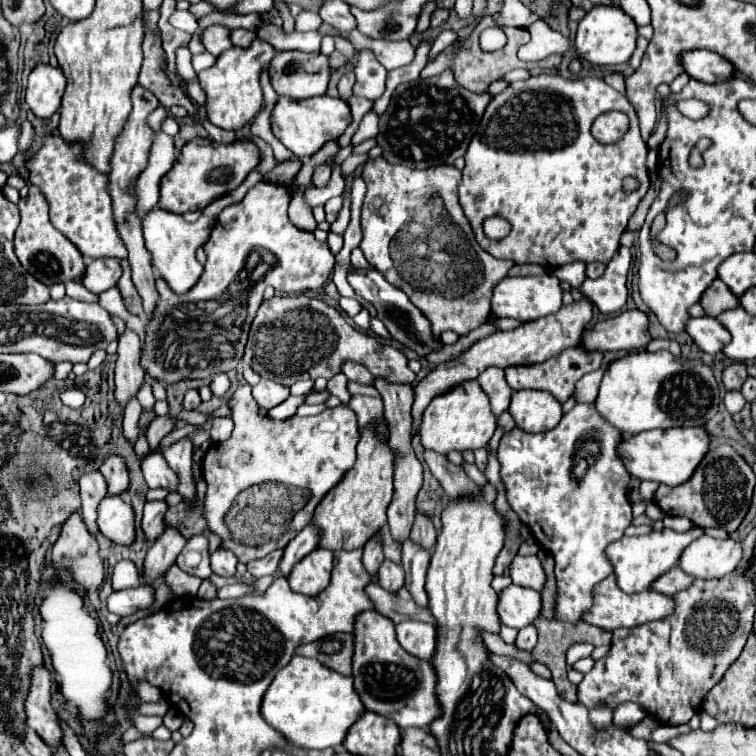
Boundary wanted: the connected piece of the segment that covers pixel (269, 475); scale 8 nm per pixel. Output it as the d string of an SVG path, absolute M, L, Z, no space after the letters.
M240 386L232 398L228 400L232 410L230 418L234 420L232 436L224 442L212 444L202 460L202 476L206 480L206 498L204 498L204 518L208 530L220 536L220 546L228 548L236 554L236 558L244 564L256 558L264 558L276 548L282 548L282 538L278 542L268 542L262 548L244 546L230 540L230 532L226 532L226 508L234 502L234 496L248 488L250 484L262 484L264 480L278 480L282 484L294 484L298 488L308 488L312 492L310 504L298 512L290 524L292 538L300 532L314 514L314 508L320 500L344 478L344 474L352 468L356 460L356 444L358 444L358 422L356 414L340 404L336 408L328 408L318 416L292 416L286 420L274 420L266 414L260 414L260 406L252 398L252 386Z

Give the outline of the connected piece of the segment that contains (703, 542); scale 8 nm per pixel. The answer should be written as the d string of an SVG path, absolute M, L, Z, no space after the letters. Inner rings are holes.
M700 536L686 548L680 560L680 568L694 578L722 578L736 570L742 560L742 546L734 538L718 540Z

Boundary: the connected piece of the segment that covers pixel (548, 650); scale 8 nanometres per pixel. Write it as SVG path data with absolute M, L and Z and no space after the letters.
M538 618L534 620L534 626L538 630L538 644L536 648L532 650L532 658L536 662L542 662L544 666L550 668L552 672L552 682L556 684L558 688L558 694L564 698L564 700L574 700L574 692L576 692L576 686L566 678L566 672L568 672L568 666L566 666L566 648L570 648L570 644L582 640L582 642L594 642L594 646L610 646L612 642L612 632L608 630L602 630L602 628L596 628L592 624L558 624L556 620L546 620L546 618Z

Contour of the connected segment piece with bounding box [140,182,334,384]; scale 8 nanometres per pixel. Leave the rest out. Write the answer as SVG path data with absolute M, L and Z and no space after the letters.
M258 182L248 190L242 202L224 208L216 218L210 240L204 244L204 272L190 292L176 294L170 290L166 280L156 278L160 300L152 312L152 318L144 326L144 344L140 350L140 366L148 376L162 384L176 384L180 380L212 378L234 370L244 356L248 330L258 306L262 304L266 286L274 286L286 294L300 294L306 290L318 290L328 280L334 268L334 256L328 250L328 244L316 240L312 232L298 230L288 220L288 204L290 194L284 186Z

